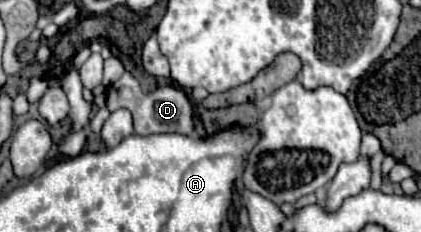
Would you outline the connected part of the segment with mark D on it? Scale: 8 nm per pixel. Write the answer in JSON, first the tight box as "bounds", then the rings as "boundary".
{"bounds":[108,73,194,135],"boundary":[[[124,73],[112,87],[108,87],[108,109],[114,111],[118,107],[126,107],[132,111],[134,117],[134,131],[136,135],[152,135],[152,133],[164,133],[164,131],[180,131],[182,135],[190,135],[194,131],[192,123],[192,105],[182,89],[176,89],[172,85],[158,87],[152,93],[140,91],[138,81],[130,73]]]}

